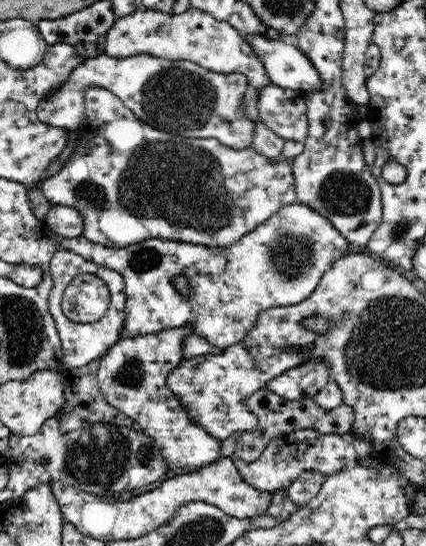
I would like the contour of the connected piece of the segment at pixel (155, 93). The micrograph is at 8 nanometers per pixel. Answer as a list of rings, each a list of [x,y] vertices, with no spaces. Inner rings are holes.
[[[139,53],[131,57],[116,58],[103,54],[99,57],[86,59],[79,65],[62,86],[55,90],[48,98],[42,99],[37,106],[36,114],[39,121],[51,127],[69,131],[77,131],[84,119],[84,93],[89,87],[103,87],[114,93],[132,112],[147,125],[169,134],[185,138],[217,140],[222,145],[232,149],[243,150],[252,148],[254,125],[245,112],[241,110],[241,103],[245,89],[249,86],[247,76],[242,73],[217,73],[193,63],[192,61],[171,61],[165,57],[153,57],[149,53]]]

